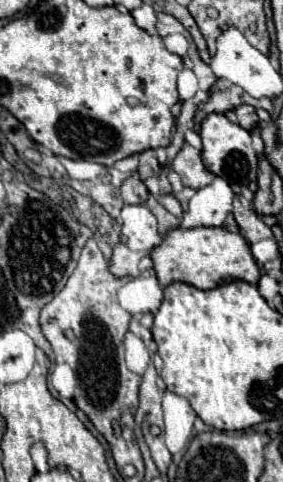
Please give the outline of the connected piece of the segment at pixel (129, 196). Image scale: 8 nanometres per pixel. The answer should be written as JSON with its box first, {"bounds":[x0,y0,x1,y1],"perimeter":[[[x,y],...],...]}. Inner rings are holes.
{"bounds":[121,175,149,205],"perimeter":[[[131,175],[121,185],[121,197],[123,197],[123,201],[127,205],[139,205],[139,203],[145,203],[147,201],[149,193],[145,189],[145,183],[137,175]]]}

